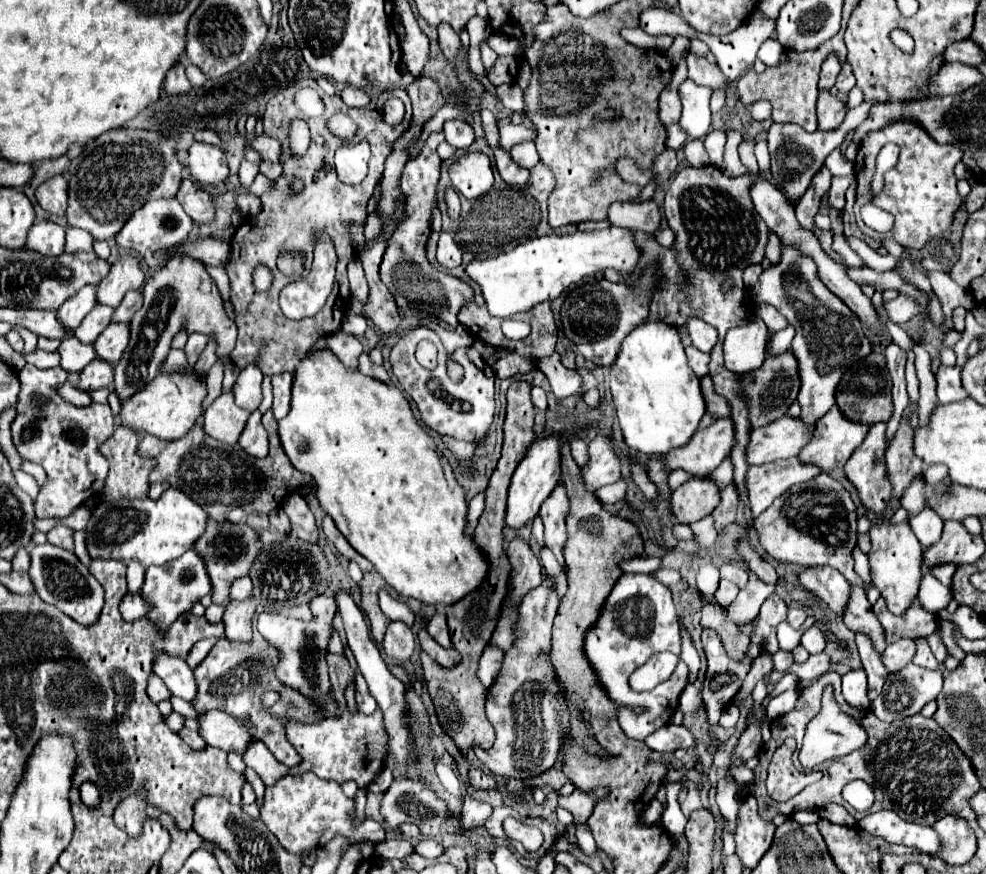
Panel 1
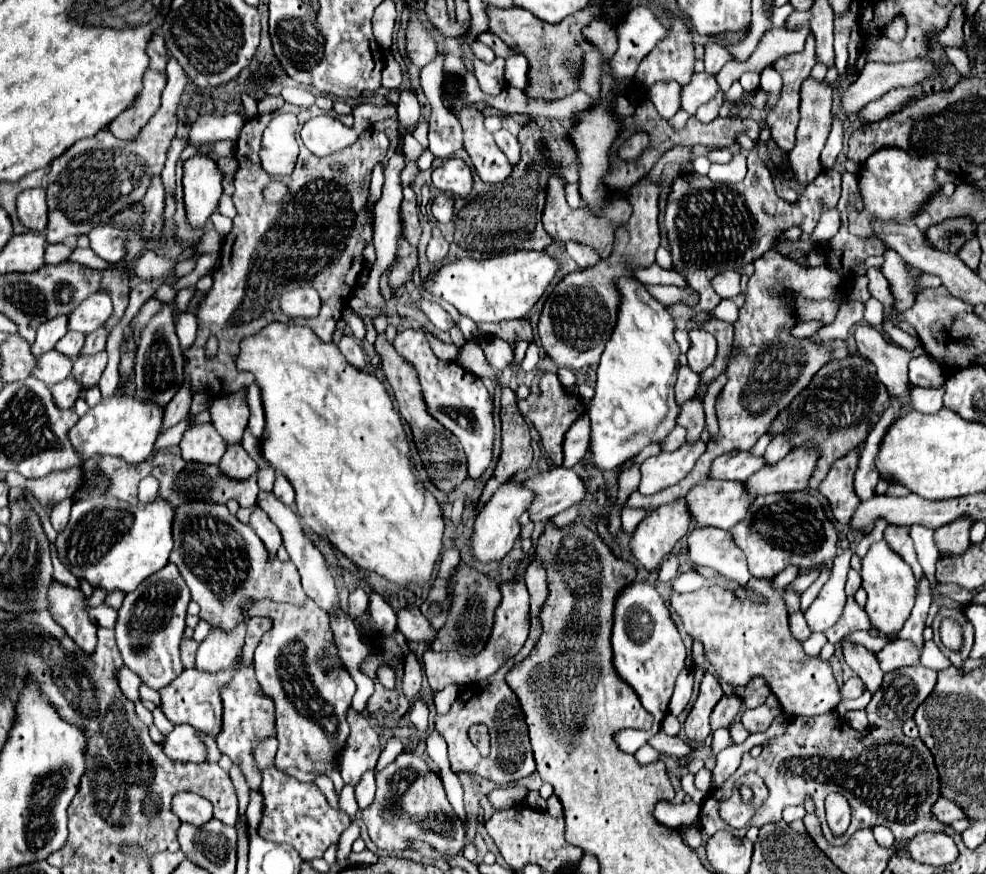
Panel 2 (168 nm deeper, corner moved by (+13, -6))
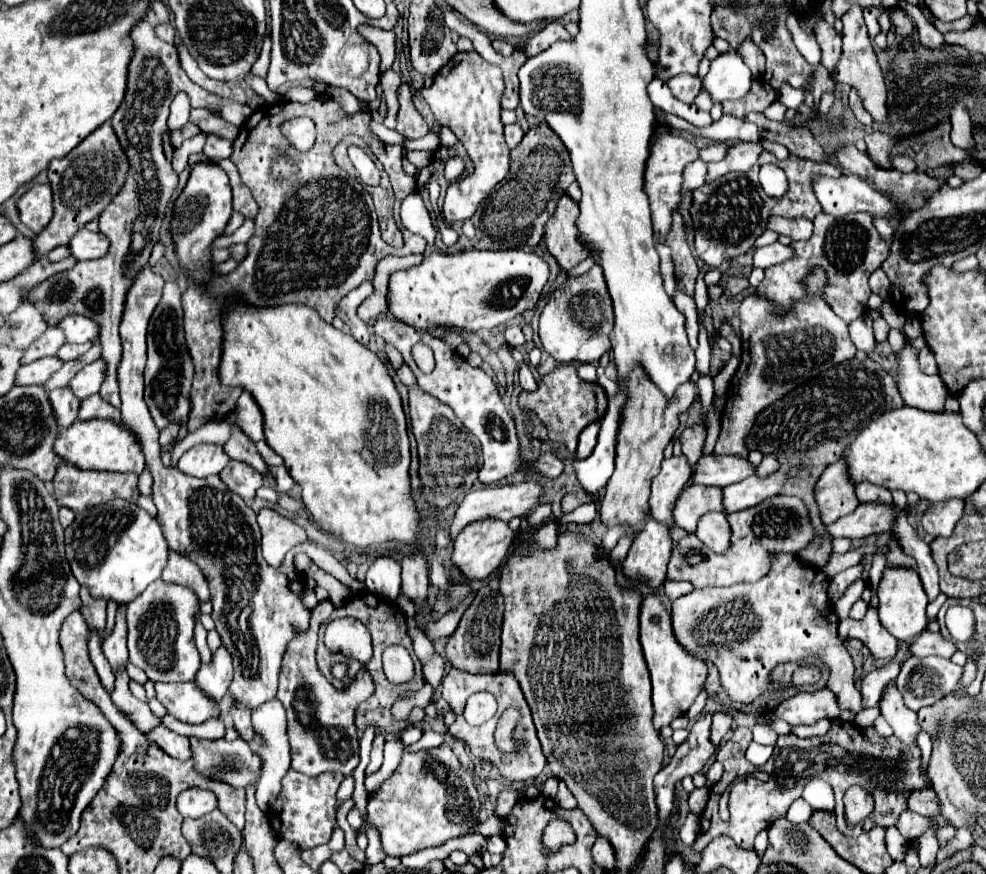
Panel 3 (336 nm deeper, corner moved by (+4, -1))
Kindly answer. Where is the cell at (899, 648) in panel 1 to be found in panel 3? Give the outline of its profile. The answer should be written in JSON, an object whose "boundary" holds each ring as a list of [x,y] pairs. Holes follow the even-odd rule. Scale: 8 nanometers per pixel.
{"boundary":[[[924,630],[920,636],[916,636],[910,646],[910,656],[942,656],[942,658],[950,658],[956,652],[956,644],[942,638],[940,634],[932,634],[928,630]]]}

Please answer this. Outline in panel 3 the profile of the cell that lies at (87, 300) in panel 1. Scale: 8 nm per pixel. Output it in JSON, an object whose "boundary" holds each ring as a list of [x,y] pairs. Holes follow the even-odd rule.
{"boundary":[[[50,326],[30,348],[28,352],[24,354],[24,362],[22,364],[28,364],[32,360],[38,360],[38,358],[44,358],[44,356],[56,356],[58,348],[66,342],[64,338],[64,332],[58,328],[58,326]]]}

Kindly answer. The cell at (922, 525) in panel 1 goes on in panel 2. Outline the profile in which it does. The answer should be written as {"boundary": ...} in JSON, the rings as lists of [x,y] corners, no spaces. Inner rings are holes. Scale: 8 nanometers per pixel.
{"boundary":[[[919,525],[911,527],[911,539],[915,543],[917,557],[919,557],[919,563],[923,567],[923,573],[927,575],[929,581],[935,579],[935,563],[939,559],[939,549],[935,547],[933,533],[935,531],[931,531],[927,527],[919,527]]]}

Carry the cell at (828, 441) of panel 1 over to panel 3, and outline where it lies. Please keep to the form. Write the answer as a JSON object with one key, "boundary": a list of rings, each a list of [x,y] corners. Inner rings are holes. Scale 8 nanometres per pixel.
{"boundary":[[[776,470],[774,474],[766,476],[766,478],[760,478],[758,474],[752,474],[750,478],[742,480],[742,482],[736,482],[732,486],[726,486],[724,488],[724,508],[726,512],[738,512],[738,510],[746,510],[746,508],[752,508],[756,506],[758,502],[770,498],[770,496],[776,496],[784,482],[788,482],[788,472],[782,472],[782,470]]]}

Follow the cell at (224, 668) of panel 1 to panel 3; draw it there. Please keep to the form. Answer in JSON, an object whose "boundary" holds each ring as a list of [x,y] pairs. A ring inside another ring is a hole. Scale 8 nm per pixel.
{"boundary":[[[196,680],[176,684],[160,682],[156,684],[156,698],[164,704],[168,714],[186,724],[202,724],[220,716],[218,702],[204,694]]]}

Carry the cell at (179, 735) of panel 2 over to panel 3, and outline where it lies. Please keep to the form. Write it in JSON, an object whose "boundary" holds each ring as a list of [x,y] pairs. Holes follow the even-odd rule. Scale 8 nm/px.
{"boundary":[[[166,726],[154,728],[152,732],[148,732],[148,738],[152,738],[152,742],[156,742],[172,758],[178,758],[178,760],[190,760],[192,758],[190,738],[182,736],[182,734],[176,734]]]}

